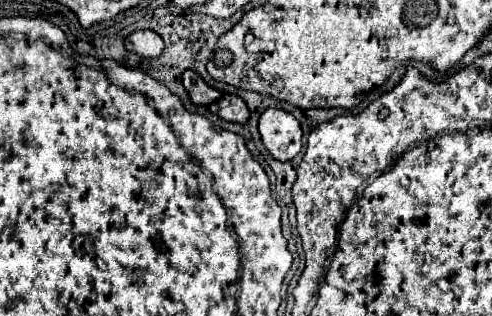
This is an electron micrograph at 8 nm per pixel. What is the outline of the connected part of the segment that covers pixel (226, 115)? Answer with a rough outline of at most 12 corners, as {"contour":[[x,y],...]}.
{"contour":[[224,95],[208,109],[224,121],[246,123],[246,103],[238,95]]}

